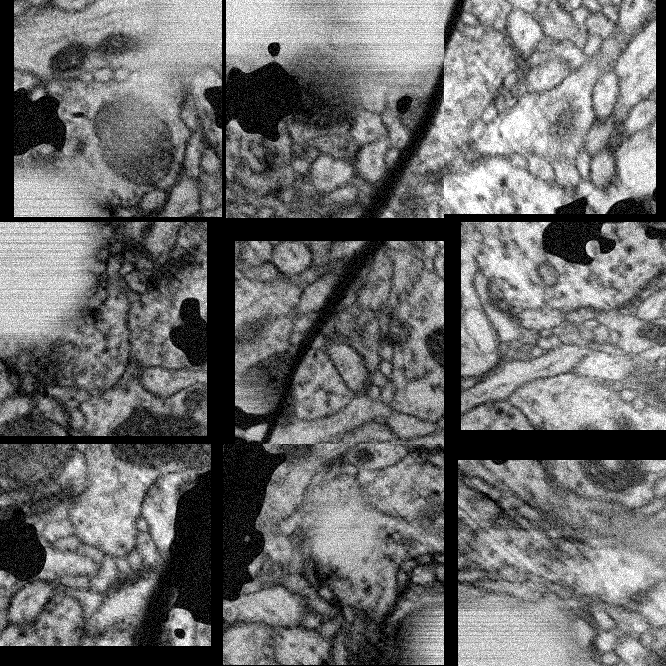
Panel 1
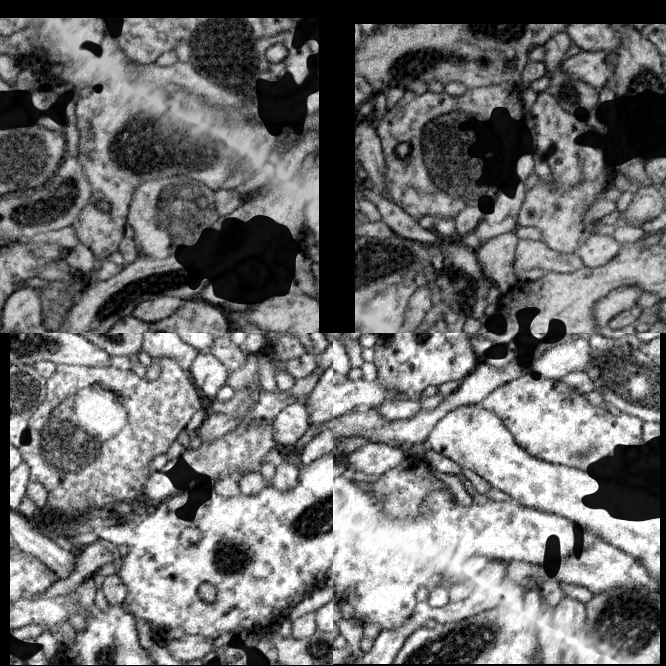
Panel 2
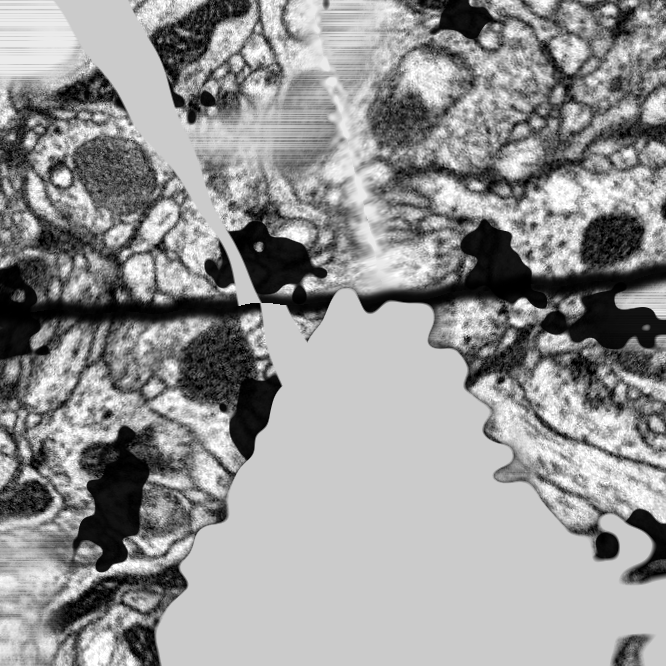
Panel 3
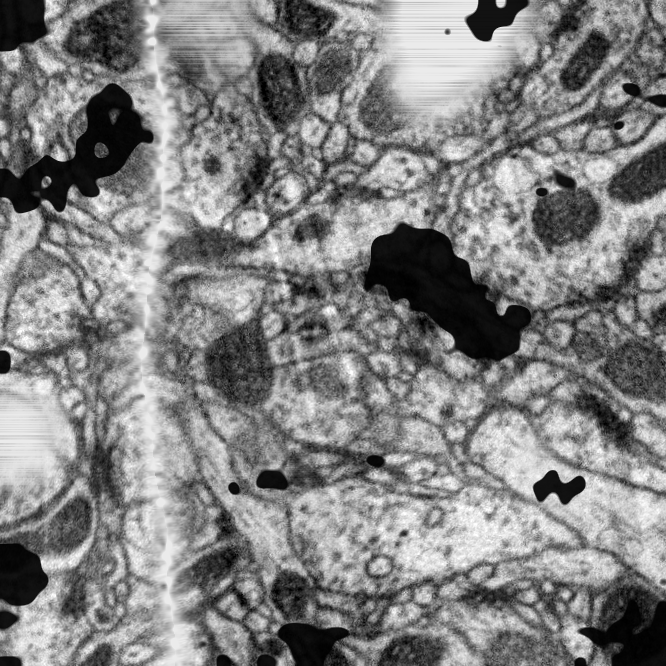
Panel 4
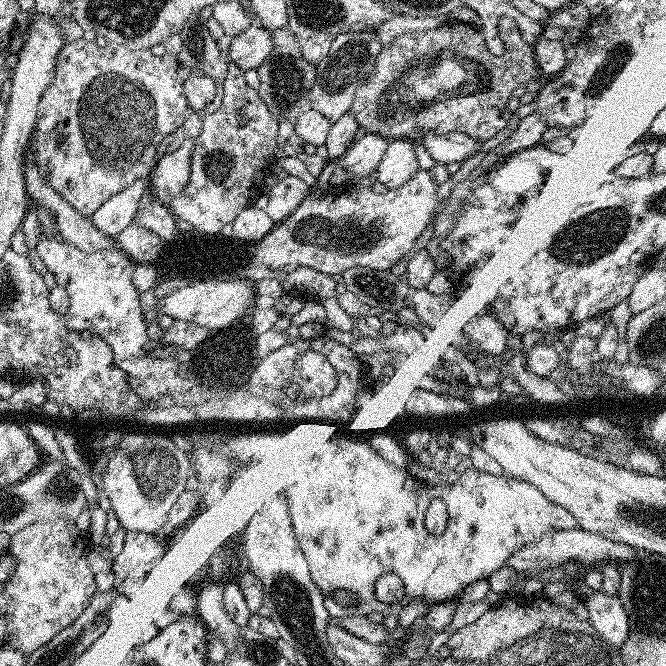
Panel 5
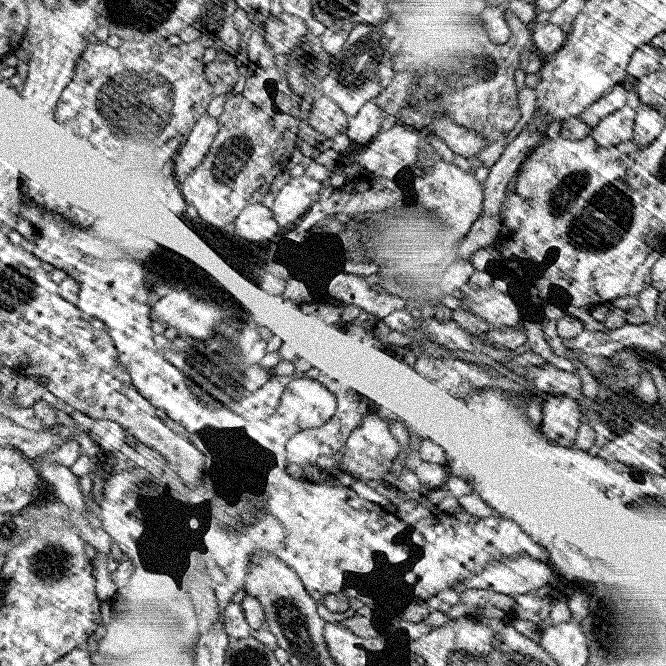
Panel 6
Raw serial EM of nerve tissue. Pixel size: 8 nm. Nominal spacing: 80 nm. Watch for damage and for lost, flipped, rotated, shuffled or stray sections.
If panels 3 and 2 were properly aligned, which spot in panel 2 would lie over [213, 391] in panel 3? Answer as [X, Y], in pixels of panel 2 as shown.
[217, 69]

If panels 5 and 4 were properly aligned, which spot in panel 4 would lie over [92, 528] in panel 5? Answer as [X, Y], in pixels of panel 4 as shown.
[96, 575]

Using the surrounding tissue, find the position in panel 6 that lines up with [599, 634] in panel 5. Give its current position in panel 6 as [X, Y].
[557, 665]

